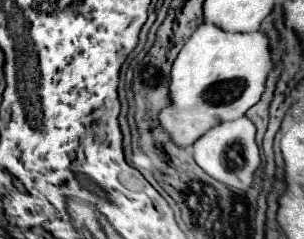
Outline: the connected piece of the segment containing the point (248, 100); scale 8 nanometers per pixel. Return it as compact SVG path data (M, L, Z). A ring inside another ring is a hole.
M202 23L192 37L184 43L180 49L172 71L170 71L170 103L172 107L164 107L158 113L160 127L168 133L172 143L178 147L186 149L196 143L210 127L216 127L218 123L224 121L234 121L244 117L244 113L256 105L264 93L264 81L272 69L270 61L270 49L268 49L268 39L264 33L254 31L254 33L226 33L214 25Z

